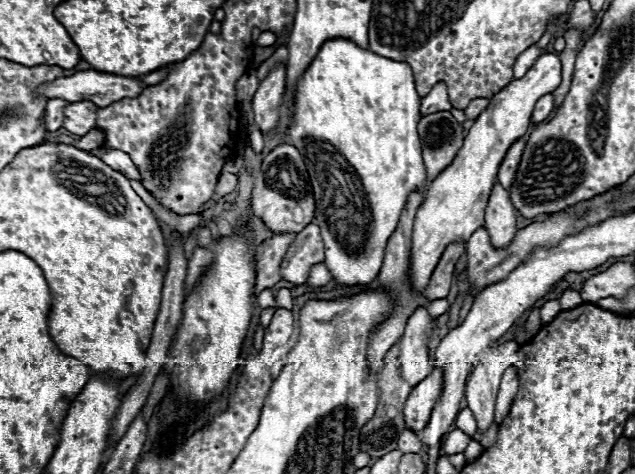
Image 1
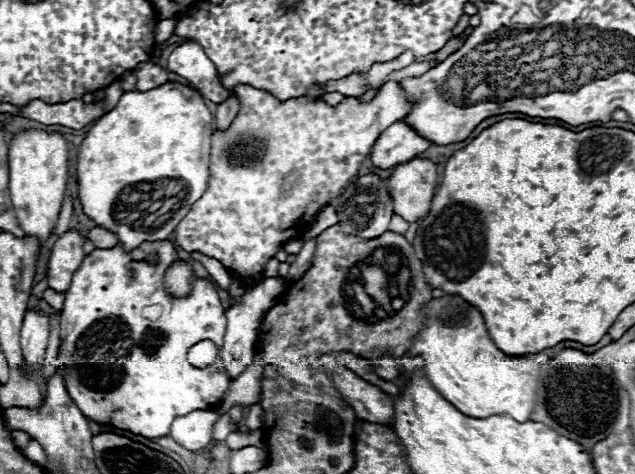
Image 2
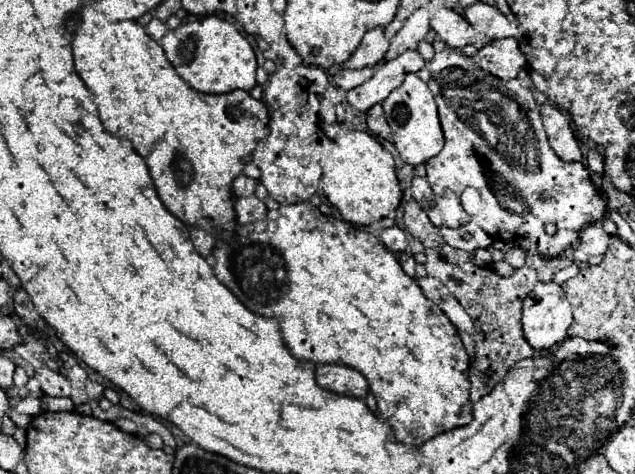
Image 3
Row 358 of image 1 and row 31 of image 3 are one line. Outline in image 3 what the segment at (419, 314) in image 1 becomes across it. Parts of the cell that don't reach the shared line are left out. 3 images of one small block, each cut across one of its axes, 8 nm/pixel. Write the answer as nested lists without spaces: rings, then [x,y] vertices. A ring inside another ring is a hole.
[[[426,6],[420,10],[414,10],[410,14],[410,18],[404,22],[404,26],[400,28],[400,32],[392,38],[386,58],[394,58],[410,48],[416,48],[430,32],[430,18],[432,18],[432,14]]]

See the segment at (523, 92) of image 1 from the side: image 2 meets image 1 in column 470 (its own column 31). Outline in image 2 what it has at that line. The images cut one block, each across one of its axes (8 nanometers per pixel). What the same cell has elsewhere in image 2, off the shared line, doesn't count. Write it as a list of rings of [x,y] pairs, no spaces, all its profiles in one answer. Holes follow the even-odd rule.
[[[22,128],[10,138],[8,164],[10,164],[10,198],[18,224],[26,234],[46,240],[54,232],[66,192],[66,180],[68,180],[66,138],[60,132]]]

